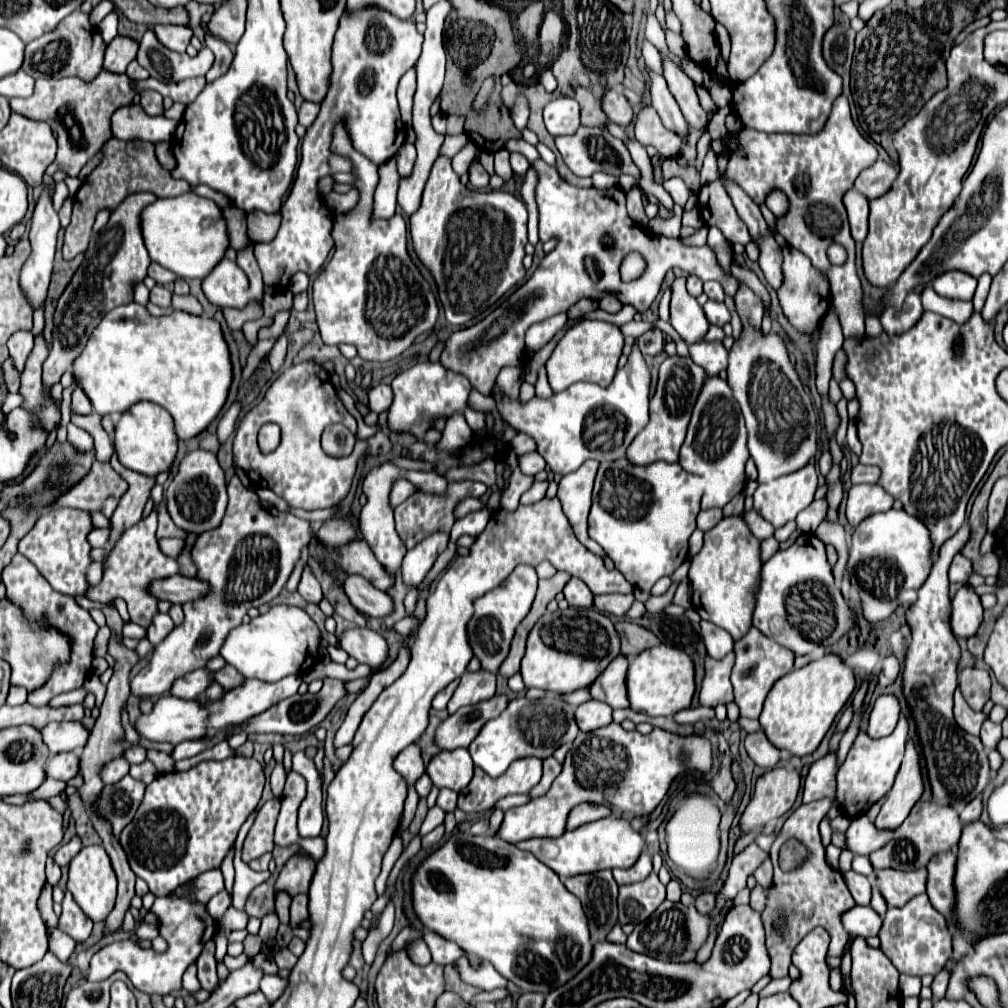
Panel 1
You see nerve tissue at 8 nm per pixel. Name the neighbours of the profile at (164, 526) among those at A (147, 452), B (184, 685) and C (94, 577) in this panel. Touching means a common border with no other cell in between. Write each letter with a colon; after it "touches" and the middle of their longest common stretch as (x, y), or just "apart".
A: apart
B: apart
C: apart

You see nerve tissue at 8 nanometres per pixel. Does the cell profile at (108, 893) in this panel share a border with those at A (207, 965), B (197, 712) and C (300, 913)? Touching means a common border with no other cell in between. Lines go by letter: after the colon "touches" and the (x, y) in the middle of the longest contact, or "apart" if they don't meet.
A: apart
B: apart
C: apart

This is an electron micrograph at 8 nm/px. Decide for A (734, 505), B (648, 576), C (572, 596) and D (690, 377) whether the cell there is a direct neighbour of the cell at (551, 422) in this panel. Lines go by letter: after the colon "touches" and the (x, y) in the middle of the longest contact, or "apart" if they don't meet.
A: apart
B: touches (612, 460)
C: apart
D: touches (641, 429)

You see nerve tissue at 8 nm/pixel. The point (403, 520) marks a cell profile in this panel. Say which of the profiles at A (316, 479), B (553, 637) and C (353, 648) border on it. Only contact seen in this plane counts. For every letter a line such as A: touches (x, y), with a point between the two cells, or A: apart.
A: apart
B: apart
C: apart

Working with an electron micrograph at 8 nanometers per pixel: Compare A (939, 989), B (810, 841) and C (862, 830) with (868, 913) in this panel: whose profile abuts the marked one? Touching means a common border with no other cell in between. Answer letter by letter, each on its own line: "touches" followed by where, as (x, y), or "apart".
A: apart
B: touches (841, 919)
C: apart

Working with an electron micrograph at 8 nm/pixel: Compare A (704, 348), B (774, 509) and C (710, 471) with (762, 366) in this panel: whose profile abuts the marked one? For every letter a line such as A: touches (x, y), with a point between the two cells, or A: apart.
A: touches (728, 359)
B: touches (784, 474)
C: touches (742, 415)

